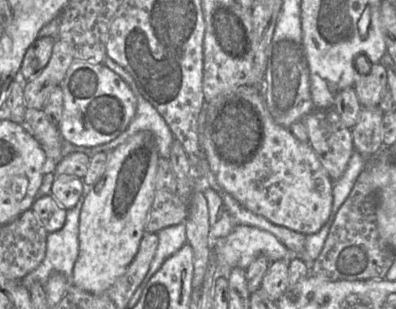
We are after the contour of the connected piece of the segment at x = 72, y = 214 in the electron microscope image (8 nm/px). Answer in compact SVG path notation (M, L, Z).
M84 195L75 207L66 211L64 226L47 236L46 254L39 266L22 278L21 284L29 288L34 283L44 285L54 272L71 279L79 253L79 218Z

